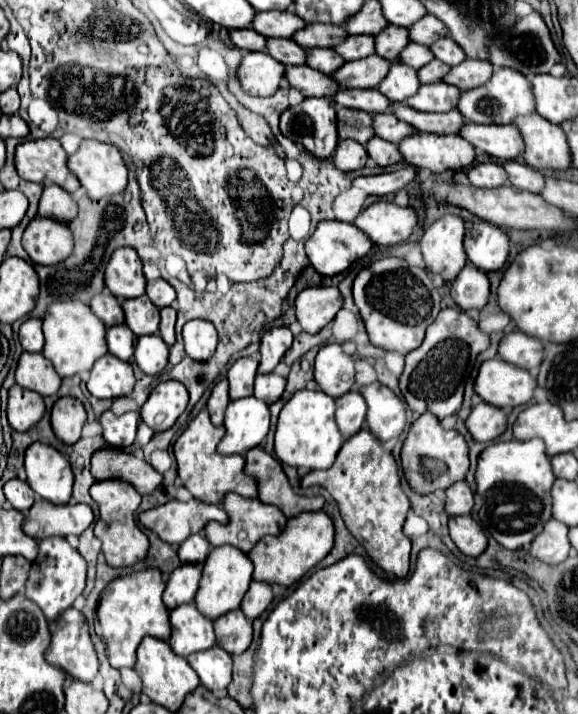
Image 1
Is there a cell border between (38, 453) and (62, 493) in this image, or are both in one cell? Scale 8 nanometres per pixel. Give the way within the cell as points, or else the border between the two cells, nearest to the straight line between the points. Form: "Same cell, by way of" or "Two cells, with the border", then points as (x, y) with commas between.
Same cell, by way of (49, 473)

